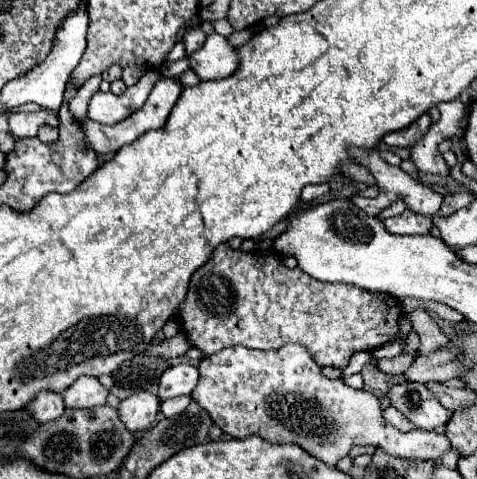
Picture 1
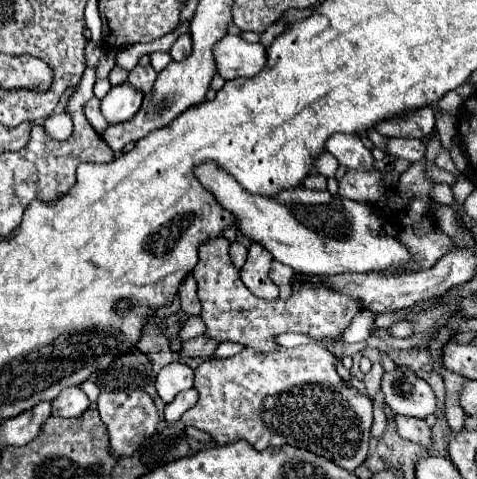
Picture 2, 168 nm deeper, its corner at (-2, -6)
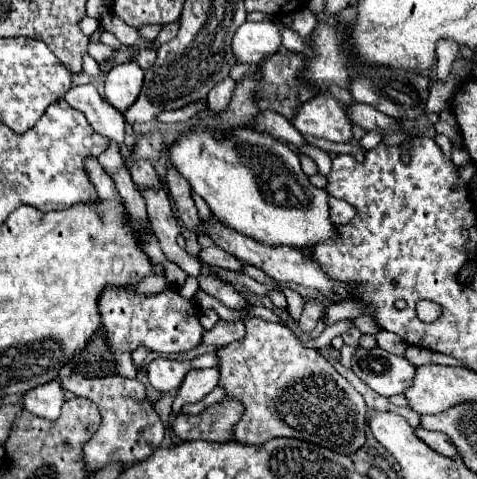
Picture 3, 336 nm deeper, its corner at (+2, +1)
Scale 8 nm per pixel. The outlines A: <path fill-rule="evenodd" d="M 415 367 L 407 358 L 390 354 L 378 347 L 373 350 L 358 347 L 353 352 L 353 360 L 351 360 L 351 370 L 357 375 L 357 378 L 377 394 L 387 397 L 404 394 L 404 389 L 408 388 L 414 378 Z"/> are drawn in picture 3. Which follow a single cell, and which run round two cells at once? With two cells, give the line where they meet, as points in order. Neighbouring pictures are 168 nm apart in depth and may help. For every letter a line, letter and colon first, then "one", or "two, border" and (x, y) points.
A: one

